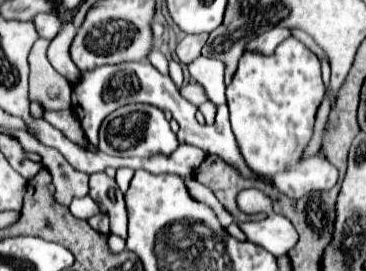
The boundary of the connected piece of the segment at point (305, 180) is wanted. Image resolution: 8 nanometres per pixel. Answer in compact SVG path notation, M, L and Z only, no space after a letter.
M290 37L282 45L276 47L272 55L260 55L260 53L244 53L238 63L238 71L234 73L232 83L226 87L226 103L230 109L230 125L232 133L236 137L236 143L240 147L240 153L248 167L252 171L272 175L274 185L288 197L302 197L310 191L322 191L328 187L334 187L338 181L338 171L332 167L320 153L300 161L302 149L312 137L314 127L314 115L324 97L324 81L320 73L320 61L318 57L298 39Z

